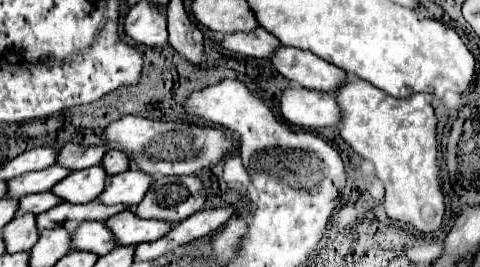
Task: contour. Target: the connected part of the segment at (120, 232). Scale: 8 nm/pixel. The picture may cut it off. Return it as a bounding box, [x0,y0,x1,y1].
[104,210,170,246]

